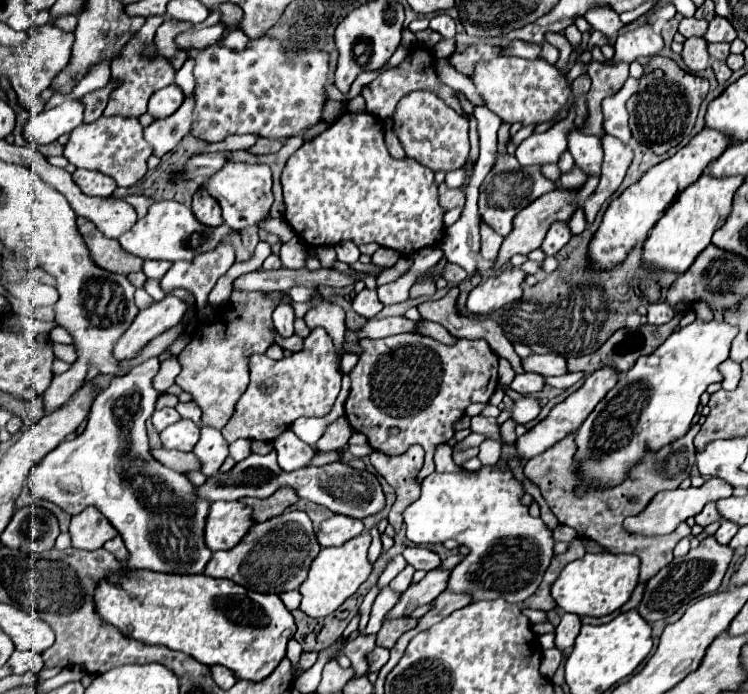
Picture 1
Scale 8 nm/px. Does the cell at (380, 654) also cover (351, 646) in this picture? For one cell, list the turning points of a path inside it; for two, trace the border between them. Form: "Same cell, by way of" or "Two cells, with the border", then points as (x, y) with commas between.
Two cells, with the border (369, 674), (367, 672), (366, 655), (367, 652), (372, 652), (375, 646)

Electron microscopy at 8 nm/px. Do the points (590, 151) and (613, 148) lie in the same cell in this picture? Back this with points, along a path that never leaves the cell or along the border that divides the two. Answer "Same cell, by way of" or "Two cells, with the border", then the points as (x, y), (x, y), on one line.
Two cells, with the border (601, 137), (601, 146), (603, 148), (603, 163), (601, 168), (601, 174)

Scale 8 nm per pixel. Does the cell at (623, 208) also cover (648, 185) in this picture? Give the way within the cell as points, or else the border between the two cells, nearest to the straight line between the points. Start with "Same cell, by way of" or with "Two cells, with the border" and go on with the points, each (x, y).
Same cell, by way of (639, 201)

